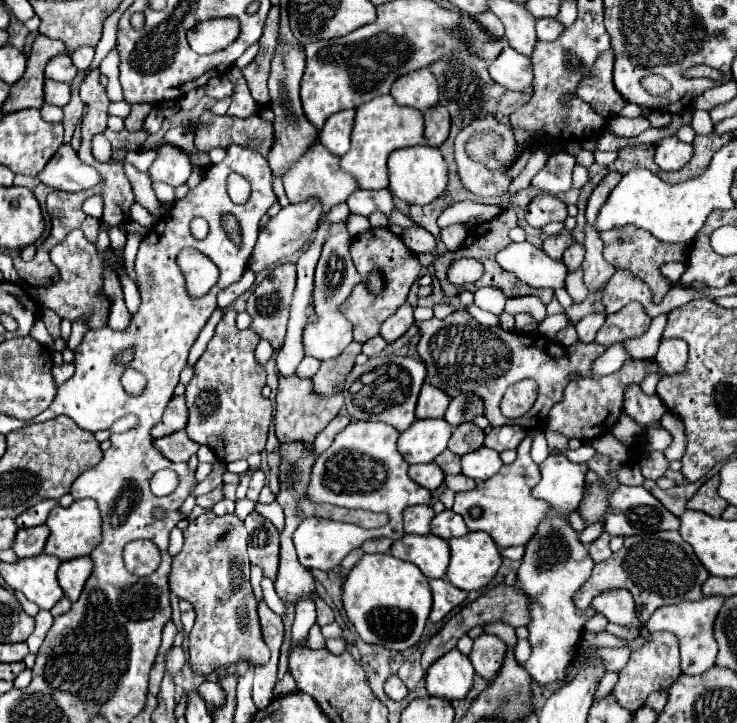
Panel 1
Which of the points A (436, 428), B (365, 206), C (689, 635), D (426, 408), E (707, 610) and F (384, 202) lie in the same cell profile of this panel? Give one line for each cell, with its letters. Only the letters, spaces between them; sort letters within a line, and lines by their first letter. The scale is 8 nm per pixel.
A
B F
C E
D

